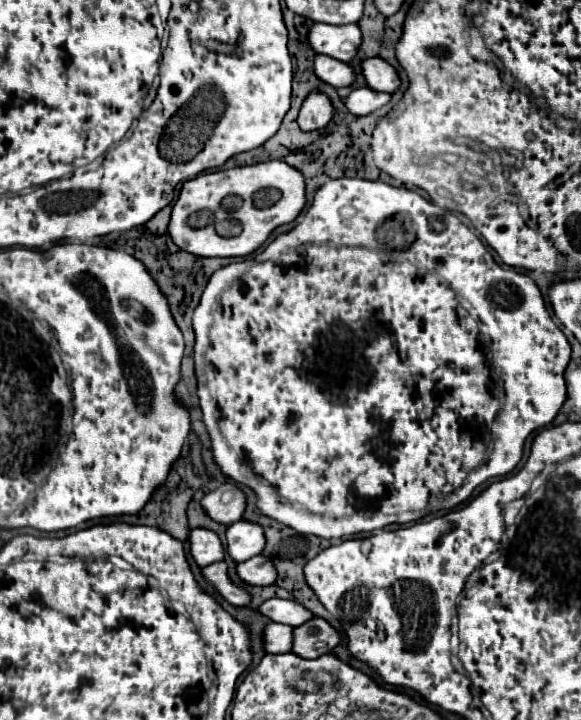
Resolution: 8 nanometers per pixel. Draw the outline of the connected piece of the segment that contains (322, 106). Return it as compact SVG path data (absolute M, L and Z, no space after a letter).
M310 93L306 101L302 103L300 115L298 115L298 125L302 131L316 131L328 125L332 119L332 103L326 95L322 93Z

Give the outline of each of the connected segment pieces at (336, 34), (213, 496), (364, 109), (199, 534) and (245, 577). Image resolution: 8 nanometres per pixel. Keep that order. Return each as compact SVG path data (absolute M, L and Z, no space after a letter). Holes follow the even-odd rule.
M314 23L308 31L308 45L312 47L312 51L338 61L350 61L352 57L356 57L360 41L362 33L356 23L342 27Z
M224 483L218 489L206 493L202 497L200 505L212 521L228 527L228 525L242 519L242 513L244 513L244 507L246 507L246 497L238 487L232 487L230 483ZM226 495L230 495L230 497L226 499Z
M364 87L364 89L354 89L346 97L344 105L352 115L362 117L362 115L374 113L376 109L380 109L388 101L390 101L390 95L382 95L382 93L376 93L376 91L370 91L368 87Z
M192 529L190 531L190 553L198 567L206 567L210 563L224 559L224 547L214 531L208 529Z
M256 555L256 557L252 557L244 563L238 563L236 573L246 585L258 585L258 587L272 585L274 579L276 579L274 565L264 555Z

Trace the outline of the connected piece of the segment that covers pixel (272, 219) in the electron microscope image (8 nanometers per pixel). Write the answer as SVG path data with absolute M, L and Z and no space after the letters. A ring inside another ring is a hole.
M266 161L266 163L244 165L226 171L212 171L196 179L190 179L182 185L178 201L172 207L168 233L182 251L188 251L196 257L246 257L254 253L276 227L294 221L302 211L304 203L306 203L306 195L304 195L302 173L282 161ZM228 195L238 195L242 199L242 205L238 209L224 209L222 201ZM202 209L214 213L216 219L214 227L190 229L186 223L188 215ZM226 219L238 223L222 223ZM236 225L240 225L240 231L232 237L226 237L226 233L230 235L230 229L234 229Z

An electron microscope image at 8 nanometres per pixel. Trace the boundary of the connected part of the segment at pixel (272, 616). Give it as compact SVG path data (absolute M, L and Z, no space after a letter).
M268 599L258 607L258 613L262 613L274 623L282 623L290 627L298 627L306 623L306 619L312 619L310 611L298 607L298 603L292 603L292 599Z

